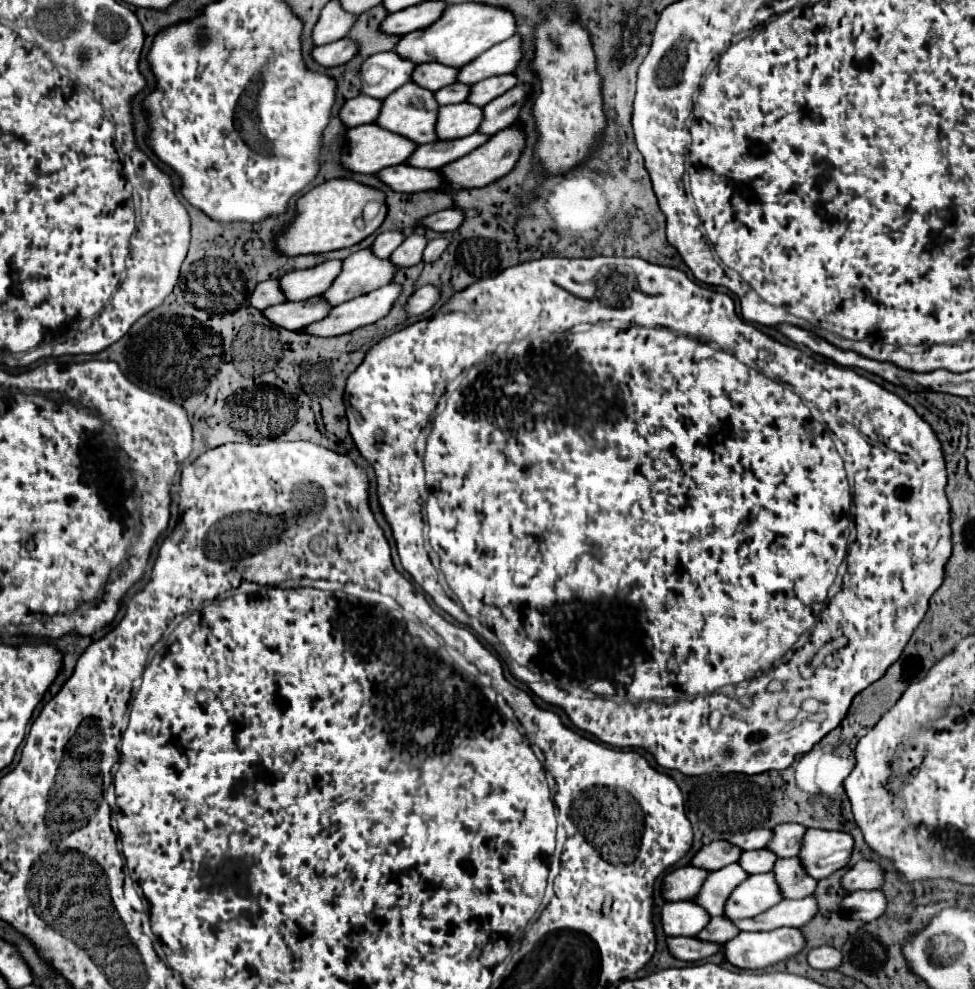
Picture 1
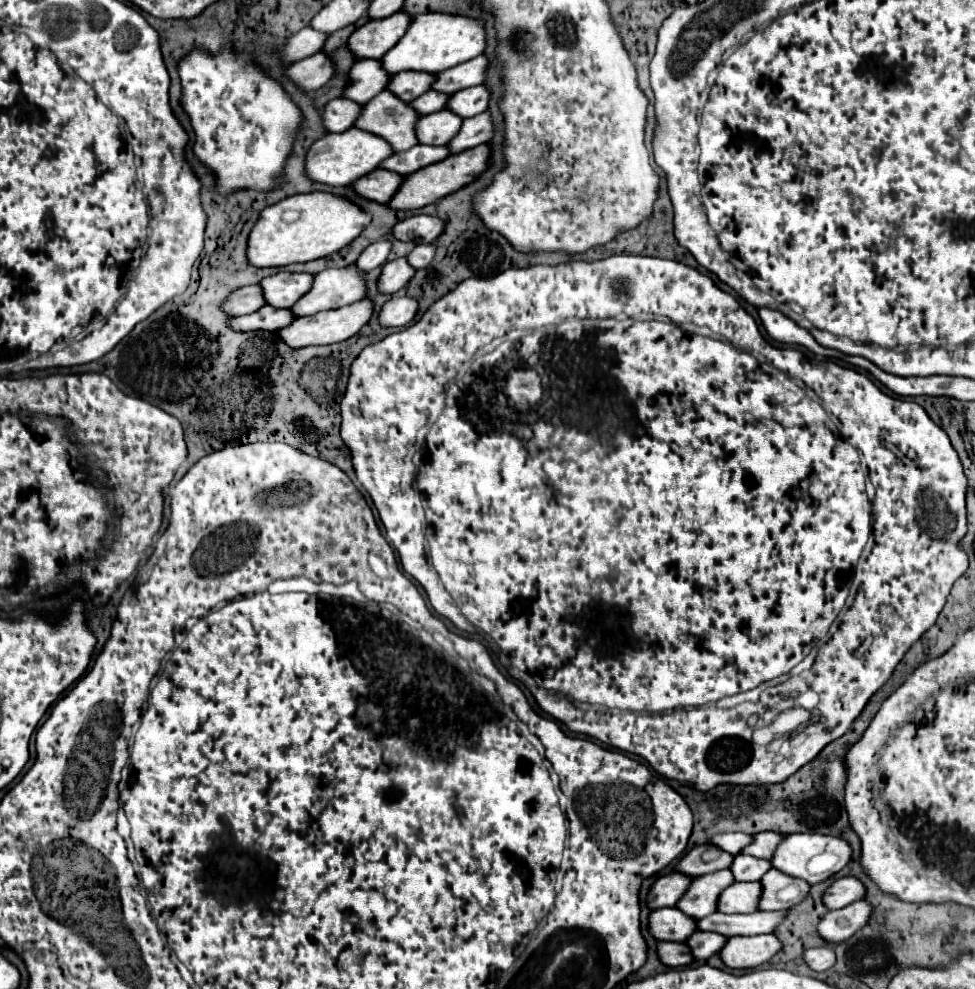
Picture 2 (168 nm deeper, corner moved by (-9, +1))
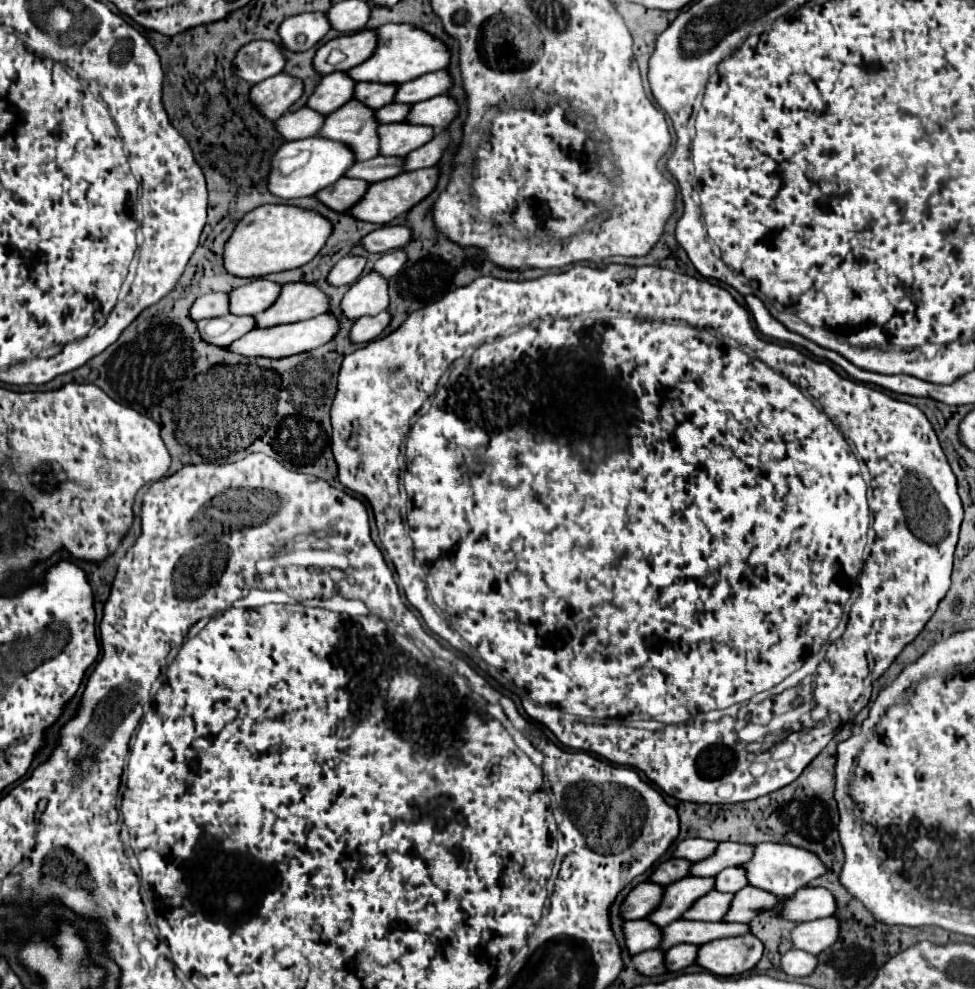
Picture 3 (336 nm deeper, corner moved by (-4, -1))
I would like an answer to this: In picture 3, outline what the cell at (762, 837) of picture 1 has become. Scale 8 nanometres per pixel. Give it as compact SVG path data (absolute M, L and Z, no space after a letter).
M685 839L677 845L673 857L685 857L689 861L701 861L707 859L715 853L715 849L719 847L717 841L707 841L707 839Z

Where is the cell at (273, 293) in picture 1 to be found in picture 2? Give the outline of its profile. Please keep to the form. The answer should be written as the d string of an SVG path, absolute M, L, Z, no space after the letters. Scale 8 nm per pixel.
M248 285L248 287L240 287L236 291L232 291L222 303L220 309L230 315L248 315L256 309L260 309L260 305L264 305L264 297L260 295L260 287L258 285Z

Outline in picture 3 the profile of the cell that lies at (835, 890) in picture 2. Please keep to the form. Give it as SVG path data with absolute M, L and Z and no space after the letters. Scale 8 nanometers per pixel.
M803 887L785 903L787 905L781 911L783 917L797 923L829 917L837 909L835 897L831 897L831 891L821 887Z

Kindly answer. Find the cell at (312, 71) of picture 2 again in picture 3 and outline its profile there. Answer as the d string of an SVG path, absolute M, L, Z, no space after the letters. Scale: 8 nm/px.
M289 73L273 75L251 89L251 101L269 119L279 119L303 95L303 79L289 77Z

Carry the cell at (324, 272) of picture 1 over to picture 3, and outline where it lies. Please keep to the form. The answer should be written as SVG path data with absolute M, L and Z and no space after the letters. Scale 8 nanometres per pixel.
M255 279L243 287L237 287L229 293L231 297L231 313L233 315L257 315L269 305L275 303L279 297L279 289L283 285L269 281L269 279Z

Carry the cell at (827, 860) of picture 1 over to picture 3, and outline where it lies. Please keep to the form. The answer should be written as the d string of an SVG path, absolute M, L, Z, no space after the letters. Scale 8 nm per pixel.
M759 843L755 847L755 855L749 863L743 865L747 869L747 879L749 885L761 887L769 893L775 893L777 897L789 897L797 889L805 887L809 881L821 877L825 873L823 861L815 857L809 849L799 849L793 845L781 845L781 843Z

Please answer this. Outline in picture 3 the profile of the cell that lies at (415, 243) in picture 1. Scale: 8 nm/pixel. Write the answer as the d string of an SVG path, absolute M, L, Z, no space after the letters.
M375 271L357 279L341 301L341 309L349 319L377 315L387 307L389 307L389 283L383 275Z

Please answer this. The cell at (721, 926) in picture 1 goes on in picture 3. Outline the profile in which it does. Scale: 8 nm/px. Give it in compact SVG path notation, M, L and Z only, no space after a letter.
M675 945L667 951L667 969L681 971L697 961L699 945Z

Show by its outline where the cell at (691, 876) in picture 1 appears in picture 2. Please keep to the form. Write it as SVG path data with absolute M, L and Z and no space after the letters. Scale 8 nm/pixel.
M670 873L670 875L658 877L652 883L648 899L646 899L648 909L654 911L654 909L662 909L662 907L674 907L676 901L688 889L690 881L692 881L692 877L682 875L682 873Z

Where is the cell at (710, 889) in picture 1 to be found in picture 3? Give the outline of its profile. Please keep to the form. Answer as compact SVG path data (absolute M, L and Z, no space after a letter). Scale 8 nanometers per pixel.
M683 877L665 889L661 905L647 919L665 927L675 919L681 919L683 913L711 889L715 889L713 877Z

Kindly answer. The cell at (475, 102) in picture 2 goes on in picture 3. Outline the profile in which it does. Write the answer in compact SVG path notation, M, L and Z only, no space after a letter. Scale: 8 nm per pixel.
M439 95L421 103L415 103L407 121L415 125L431 125L435 129L447 129L459 115L459 105L449 95Z

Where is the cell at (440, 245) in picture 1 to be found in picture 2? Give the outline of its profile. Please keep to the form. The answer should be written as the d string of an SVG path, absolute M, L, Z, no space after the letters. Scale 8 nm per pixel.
M416 245L408 255L406 261L414 267L414 269L422 269L428 267L432 263L432 253L434 253L434 245Z

